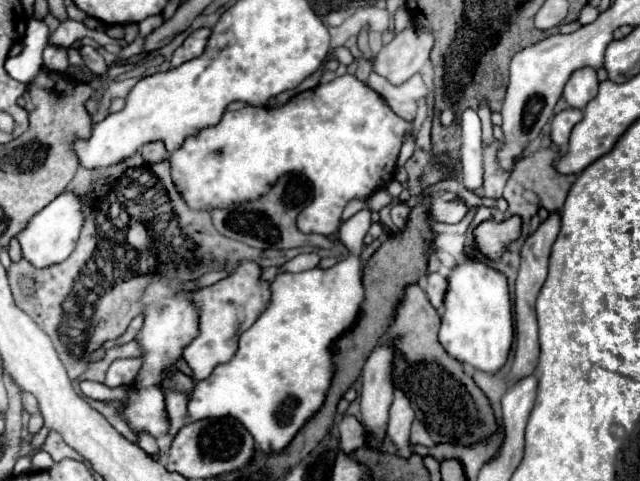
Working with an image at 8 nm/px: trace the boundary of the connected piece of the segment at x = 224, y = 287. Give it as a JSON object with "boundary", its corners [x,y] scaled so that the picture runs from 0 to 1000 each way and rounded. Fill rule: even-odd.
{"boundary":[[[386,541],[386,549],[373,549],[373,557],[367,557],[367,565],[352,582],[314,599],[302,615],[302,628],[311,636],[311,699],[289,723],[286,744],[302,765],[302,786],[308,794],[320,790],[336,761],[352,757],[355,748],[361,748],[361,740],[367,740],[377,669],[380,686],[392,678],[414,649],[420,624],[423,624],[423,586],[408,582],[408,557],[405,549],[392,549],[392,541]],[[386,632],[389,653],[383,653]]]}

